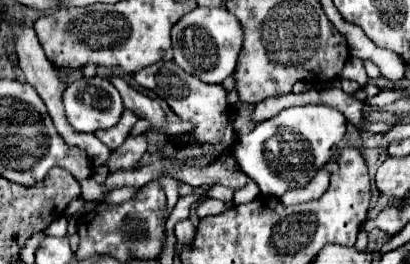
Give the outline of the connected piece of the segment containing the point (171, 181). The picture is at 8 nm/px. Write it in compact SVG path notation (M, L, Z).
M161 176L161 178L157 178L157 184L159 184L159 186L165 190L169 210L173 210L173 204L177 202L177 194L179 194L181 180L175 180L175 178L171 178L171 176Z

